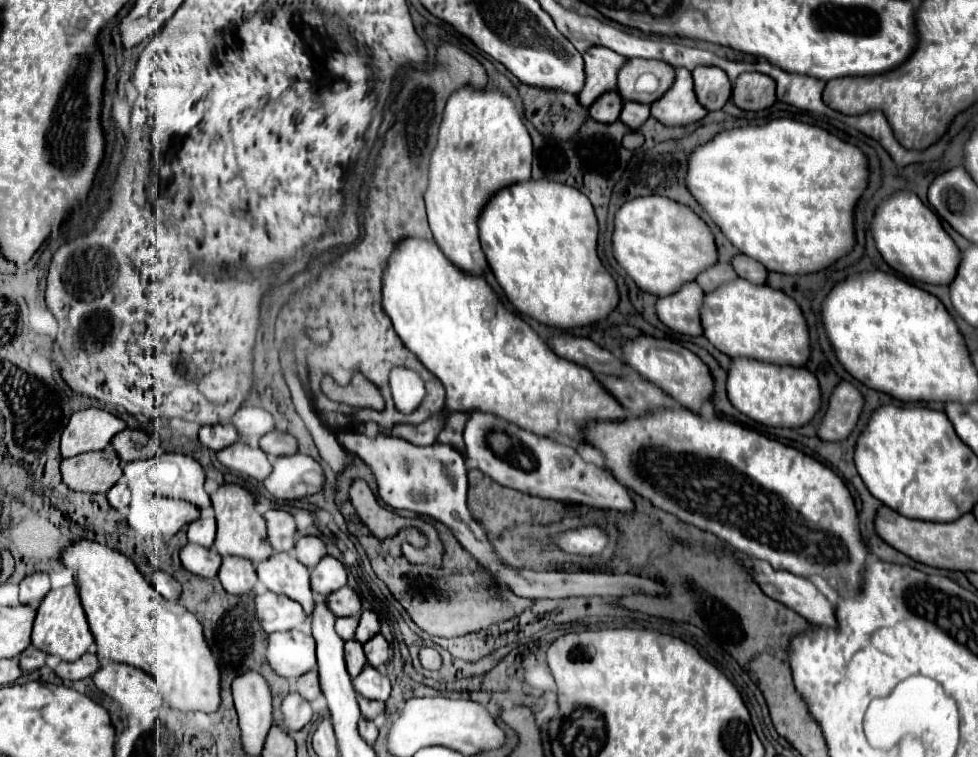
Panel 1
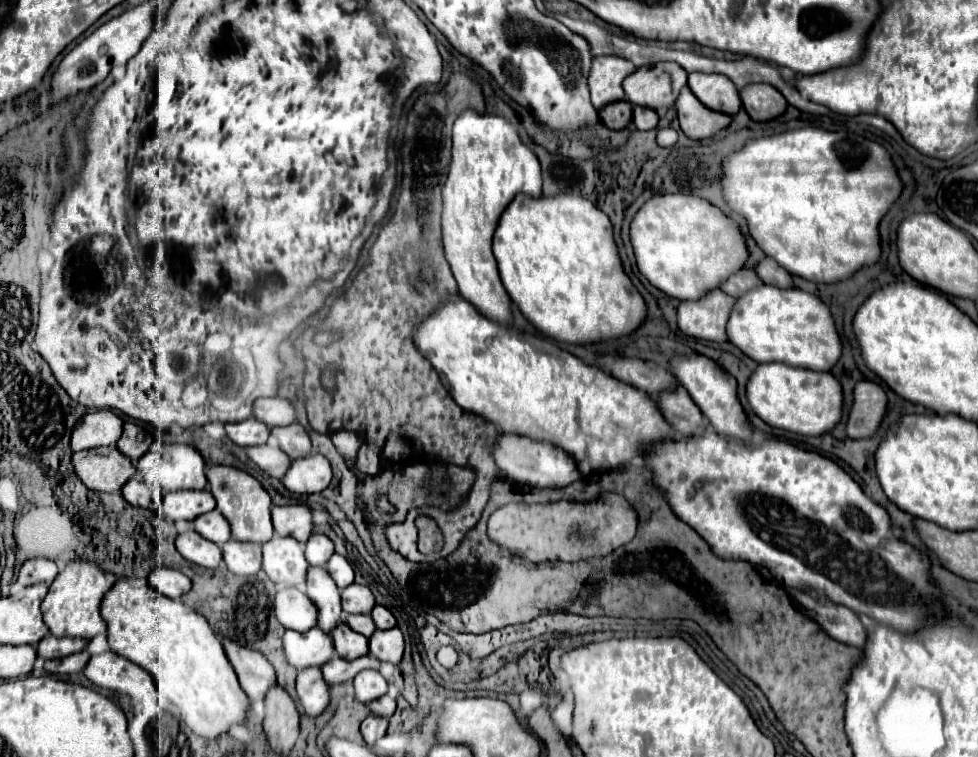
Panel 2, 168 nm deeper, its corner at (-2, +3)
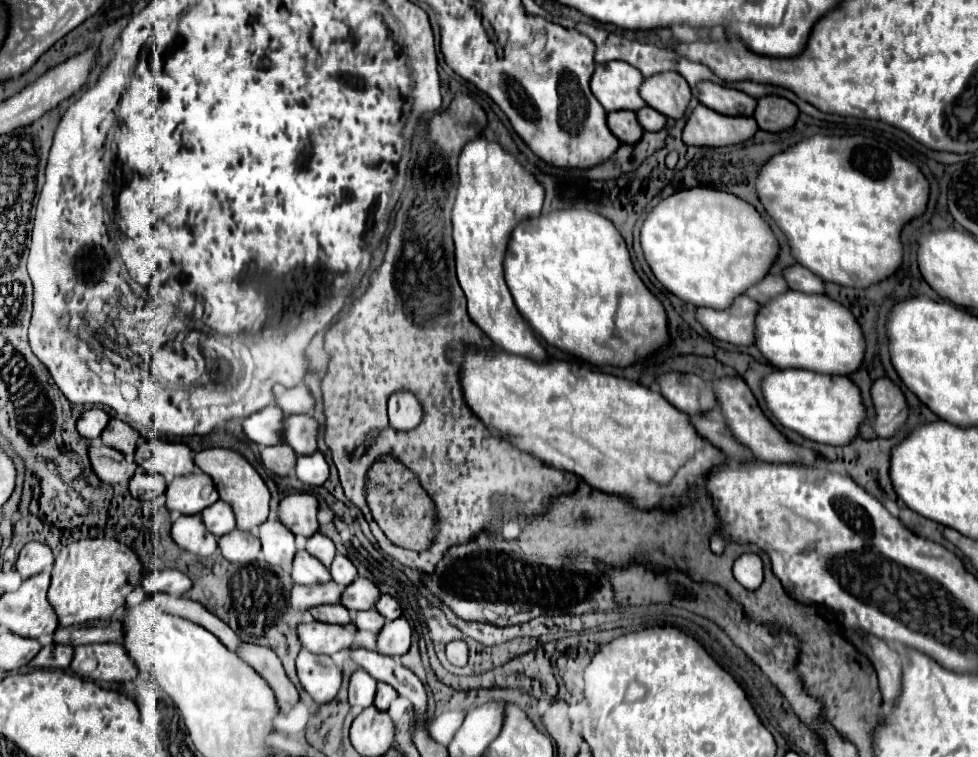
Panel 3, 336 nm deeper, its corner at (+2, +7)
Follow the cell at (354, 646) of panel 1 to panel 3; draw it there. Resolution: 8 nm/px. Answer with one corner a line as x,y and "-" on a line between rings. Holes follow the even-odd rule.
330,604
330,606
316,606
310,610
310,614
314,616
314,620
324,622
324,624
338,624
338,626
348,626
350,620
350,612
342,606
342,604

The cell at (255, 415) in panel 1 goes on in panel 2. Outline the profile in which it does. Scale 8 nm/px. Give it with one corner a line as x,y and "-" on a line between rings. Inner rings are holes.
258,398
254,402
254,416
268,424
270,428
274,426
288,426
296,422
296,410
290,400
286,398

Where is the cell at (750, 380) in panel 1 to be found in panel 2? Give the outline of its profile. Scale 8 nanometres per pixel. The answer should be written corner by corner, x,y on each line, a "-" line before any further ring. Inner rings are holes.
758,364
746,386
752,410
770,426
802,434
822,436
832,432
842,420
844,394
840,382
830,372
792,368
786,364

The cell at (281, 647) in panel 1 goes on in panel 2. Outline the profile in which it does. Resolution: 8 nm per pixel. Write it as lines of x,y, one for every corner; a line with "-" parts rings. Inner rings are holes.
310,628
308,632
286,630
284,652
292,666
298,670
308,666
322,666
334,656
334,642
330,634
320,628

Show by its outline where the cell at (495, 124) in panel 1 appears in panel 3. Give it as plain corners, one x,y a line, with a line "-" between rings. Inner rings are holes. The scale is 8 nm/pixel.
480,134
474,140
468,140
464,144
458,158
458,190
456,190
456,200
452,208
452,238
454,238
454,256
456,256
456,276
468,300
468,314
498,348
510,354
532,356
534,360
542,360
548,354
536,342
532,330
524,324
514,304
514,298
504,282
502,260
504,260
508,236
514,230
514,224
520,218
538,216
542,210
542,200
544,200
542,184
500,142
486,140
486,136

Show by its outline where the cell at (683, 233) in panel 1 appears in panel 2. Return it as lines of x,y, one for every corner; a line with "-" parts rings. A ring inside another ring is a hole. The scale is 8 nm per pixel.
664,194
648,200
630,226
630,238
636,252
640,272
672,298
678,300
700,300
714,288
720,288
732,274
740,272
748,260
746,236
740,230
740,224
728,218
718,206
712,206
708,200
688,194

